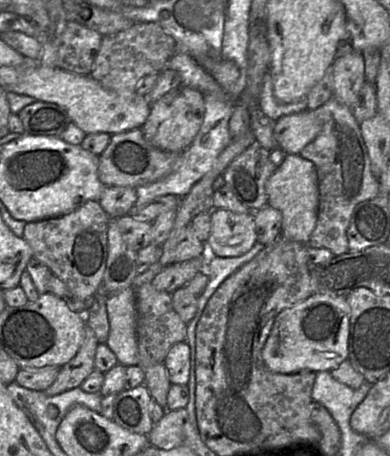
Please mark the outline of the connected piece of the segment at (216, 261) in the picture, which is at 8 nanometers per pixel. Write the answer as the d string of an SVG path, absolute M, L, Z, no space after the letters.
M256 242L246 253L236 257L210 256L206 254L206 272L209 278L204 292L199 296L197 311L187 325L186 341L190 346L190 361L196 357L196 328L208 301L218 287L236 270L252 260L266 245Z

